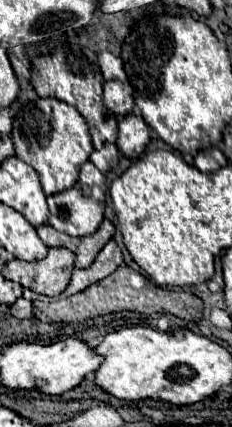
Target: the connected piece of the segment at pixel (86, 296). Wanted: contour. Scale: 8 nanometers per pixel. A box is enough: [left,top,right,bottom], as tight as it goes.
[34,265,202,323]

